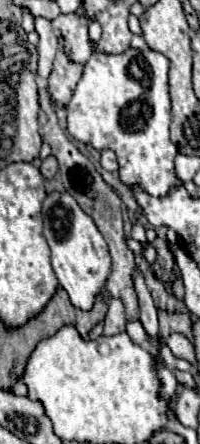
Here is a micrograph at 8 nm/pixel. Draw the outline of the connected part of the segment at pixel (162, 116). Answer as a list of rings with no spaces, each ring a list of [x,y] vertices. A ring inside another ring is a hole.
[[[145,47],[143,51],[129,49],[116,55],[93,53],[83,65],[83,75],[75,85],[73,97],[67,105],[69,135],[93,149],[113,149],[117,153],[121,181],[125,185],[141,185],[145,187],[145,191],[149,191],[149,195],[167,195],[173,185],[183,185],[173,171],[177,147],[169,139],[171,101],[167,89],[167,71],[169,59],[149,47]]]

